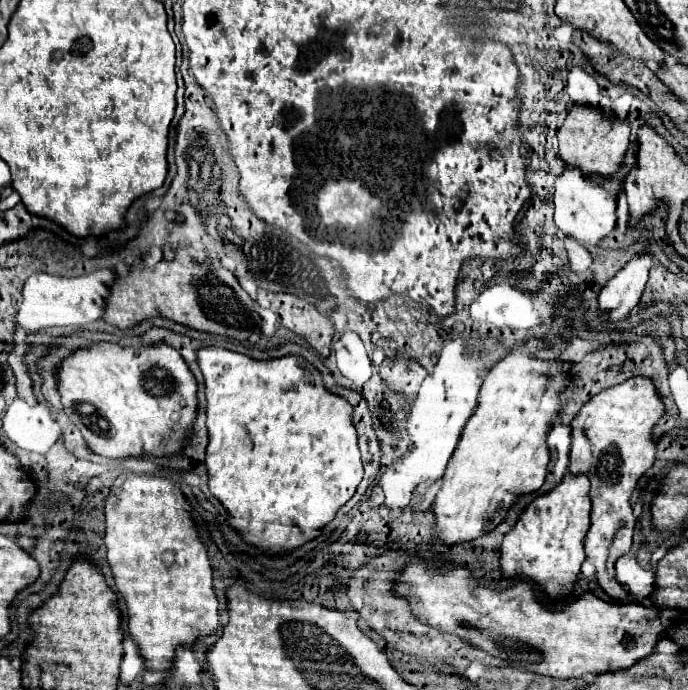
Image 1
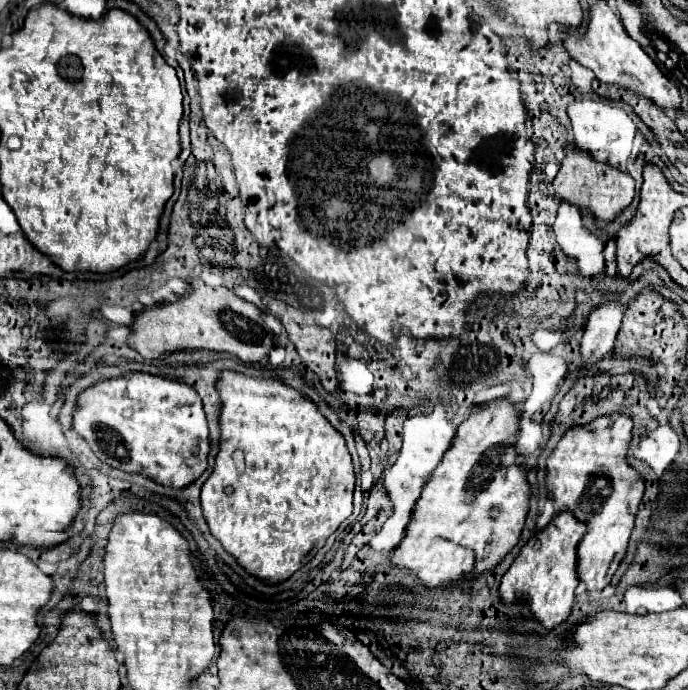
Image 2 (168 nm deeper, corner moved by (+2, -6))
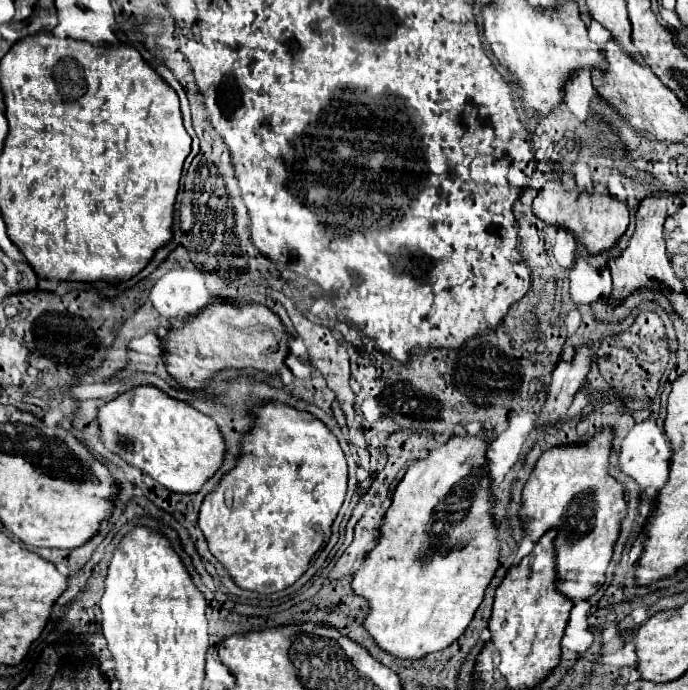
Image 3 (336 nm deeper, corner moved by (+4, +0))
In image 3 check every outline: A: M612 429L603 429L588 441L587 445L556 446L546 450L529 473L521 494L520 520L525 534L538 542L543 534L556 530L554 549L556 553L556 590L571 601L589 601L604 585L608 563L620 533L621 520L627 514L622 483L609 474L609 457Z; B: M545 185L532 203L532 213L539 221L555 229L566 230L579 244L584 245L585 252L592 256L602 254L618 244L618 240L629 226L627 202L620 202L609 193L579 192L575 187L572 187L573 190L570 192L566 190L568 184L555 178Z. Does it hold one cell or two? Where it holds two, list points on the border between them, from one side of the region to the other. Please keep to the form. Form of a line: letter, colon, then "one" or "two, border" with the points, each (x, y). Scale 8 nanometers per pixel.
A: one
B: one

